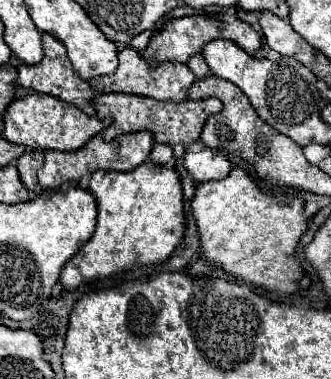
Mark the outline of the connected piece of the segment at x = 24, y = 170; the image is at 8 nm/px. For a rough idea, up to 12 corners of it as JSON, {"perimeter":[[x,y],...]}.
{"perimeter":[[43,150],[25,152],[17,170],[27,190],[37,188]]}

